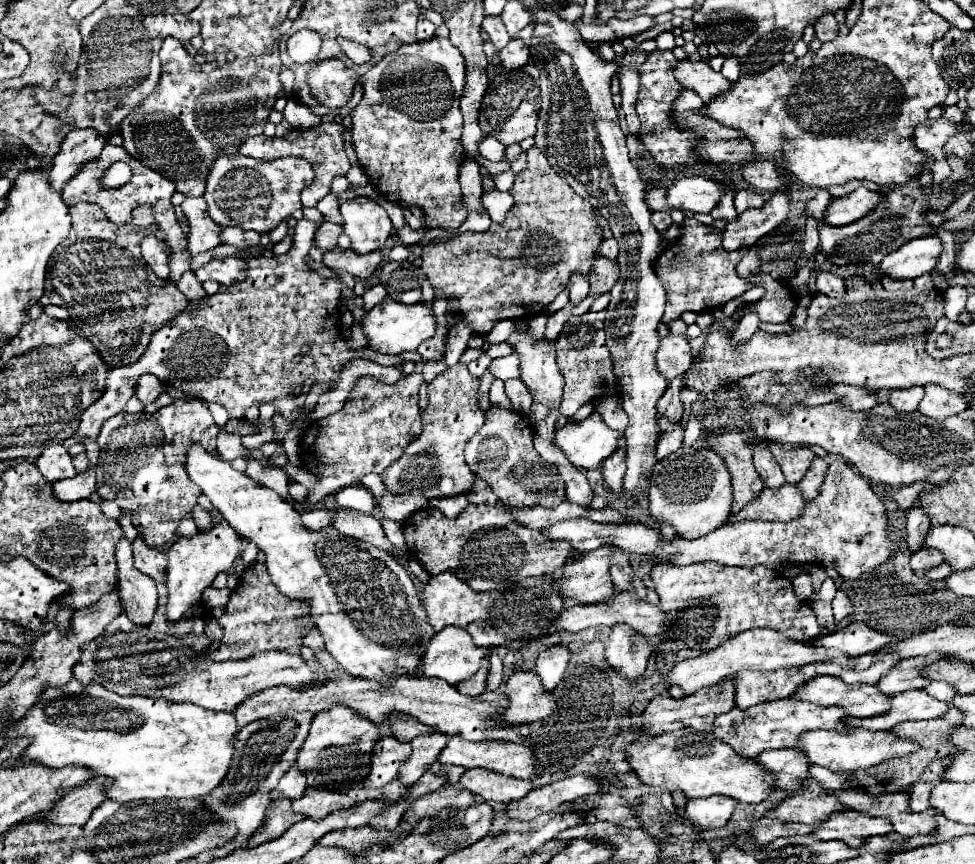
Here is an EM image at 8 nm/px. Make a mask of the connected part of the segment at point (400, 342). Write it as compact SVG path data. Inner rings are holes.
M387 296L383 302L373 306L365 314L365 320L363 320L361 328L363 328L363 334L367 336L369 344L377 352L401 354L401 352L407 352L407 350L417 350L417 346L423 340L431 338L435 334L437 320L435 320L433 308L423 304L423 302L419 302L419 304L403 304L403 302L397 302L397 300Z

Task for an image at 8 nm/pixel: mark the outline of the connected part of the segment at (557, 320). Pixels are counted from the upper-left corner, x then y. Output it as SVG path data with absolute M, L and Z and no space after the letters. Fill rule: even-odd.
M568 302L563 310L555 312L553 316L549 316L549 320L547 320L547 330L545 330L545 338L549 338L549 342L555 342L555 340L559 338L559 334L561 334L561 328L563 328L565 320L567 320L569 316L582 315L588 310L589 309L581 309L581 302L576 307Z

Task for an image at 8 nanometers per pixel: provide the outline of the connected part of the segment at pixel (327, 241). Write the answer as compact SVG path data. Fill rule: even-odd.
M323 222L315 234L315 246L319 246L321 252L333 250L337 246L337 238L341 232L343 232L341 226L337 226L333 222Z

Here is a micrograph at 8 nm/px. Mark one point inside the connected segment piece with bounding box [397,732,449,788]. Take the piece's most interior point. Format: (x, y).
(425, 748)

